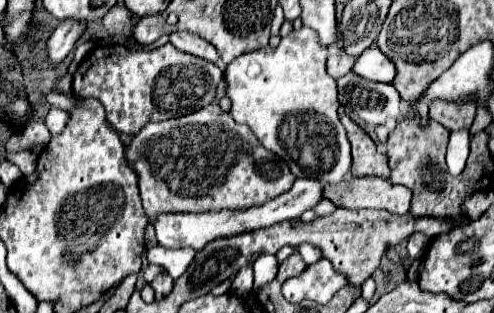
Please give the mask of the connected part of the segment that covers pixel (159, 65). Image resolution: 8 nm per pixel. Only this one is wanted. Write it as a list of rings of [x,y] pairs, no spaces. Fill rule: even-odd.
[[[99,44],[73,74],[73,96],[97,98],[107,112],[109,124],[123,134],[137,134],[147,122],[187,116],[217,100],[223,70],[199,56],[163,44],[155,50],[129,50],[119,44]]]

